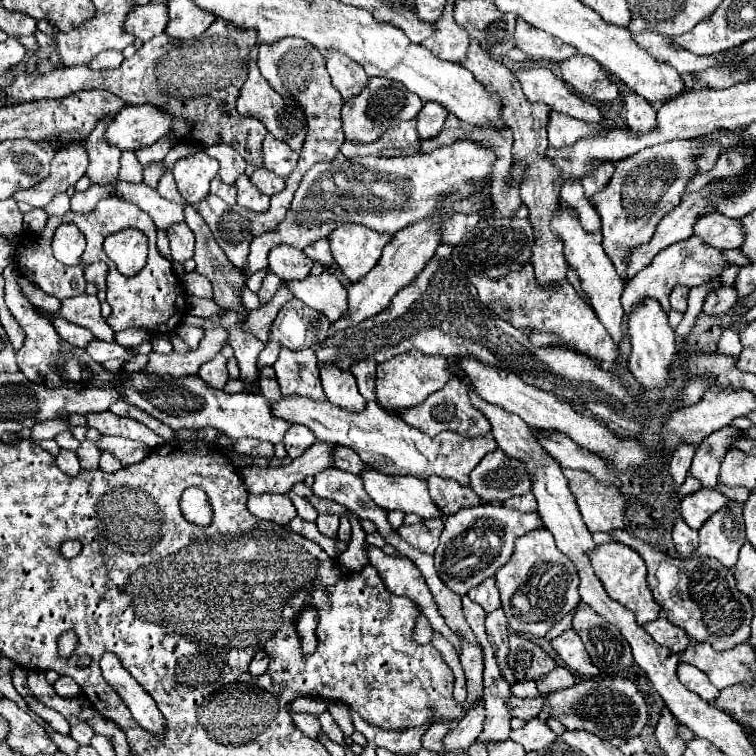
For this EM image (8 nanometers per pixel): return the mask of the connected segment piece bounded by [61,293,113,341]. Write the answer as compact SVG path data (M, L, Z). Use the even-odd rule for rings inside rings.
M79 295L61 301L61 317L89 329L101 341L113 341L113 329L101 317L99 299L95 295Z

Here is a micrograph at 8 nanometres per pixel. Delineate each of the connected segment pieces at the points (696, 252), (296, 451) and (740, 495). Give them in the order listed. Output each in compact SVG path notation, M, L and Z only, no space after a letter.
M689 237L687 241L675 243L667 249L663 249L661 253L657 253L657 257L653 259L653 265L645 267L641 273L637 273L625 285L625 291L623 291L623 297L621 297L623 309L625 309L625 321L623 321L625 333L627 333L627 317L633 309L633 305L643 301L645 297L655 297L655 299L659 299L663 309L669 311L669 295L671 295L671 289L675 285L685 285L685 287L703 285L703 283L719 277L721 271L725 269L725 265L729 265L729 261L723 257L723 253L719 249L713 249L711 245L705 245L699 237Z
M291 425L291 429L285 433L285 447L291 459L297 459L301 453L305 453L315 443L313 431L305 429L303 425Z
M717 483L715 489L725 494L730 499L737 499L737 501L741 501L741 503L745 503L747 501L747 495L749 495L749 491L745 489L745 487L725 487L722 483Z

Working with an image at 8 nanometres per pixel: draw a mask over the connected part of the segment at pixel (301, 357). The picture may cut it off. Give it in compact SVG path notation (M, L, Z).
M281 349L277 363L273 365L283 397L301 395L315 401L325 401L325 393L319 379L319 365L313 349L289 351Z

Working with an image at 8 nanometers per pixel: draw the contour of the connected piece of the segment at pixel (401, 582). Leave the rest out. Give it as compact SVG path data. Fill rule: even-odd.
M369 547L367 553L371 557L371 565L379 571L387 589L395 595L409 597L423 611L423 615L429 619L433 629L439 631L453 645L453 649L459 655L461 641L457 635L451 633L451 629L445 625L443 617L439 617L435 601L419 573L419 569L415 567L415 563L405 557L399 557L399 555L385 555L379 547Z

